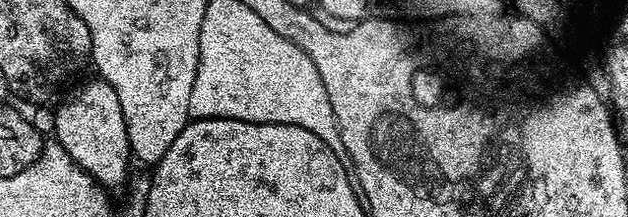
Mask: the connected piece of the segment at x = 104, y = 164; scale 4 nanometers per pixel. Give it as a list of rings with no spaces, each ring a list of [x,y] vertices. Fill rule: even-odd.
[[[100,77],[78,86],[70,92],[68,97],[55,108],[54,137],[57,144],[70,159],[76,161],[89,175],[103,188],[111,189],[118,185],[123,186],[130,170],[128,171],[128,159],[131,155],[129,127],[126,126],[126,118],[120,105],[119,97],[112,85],[108,85]]]

